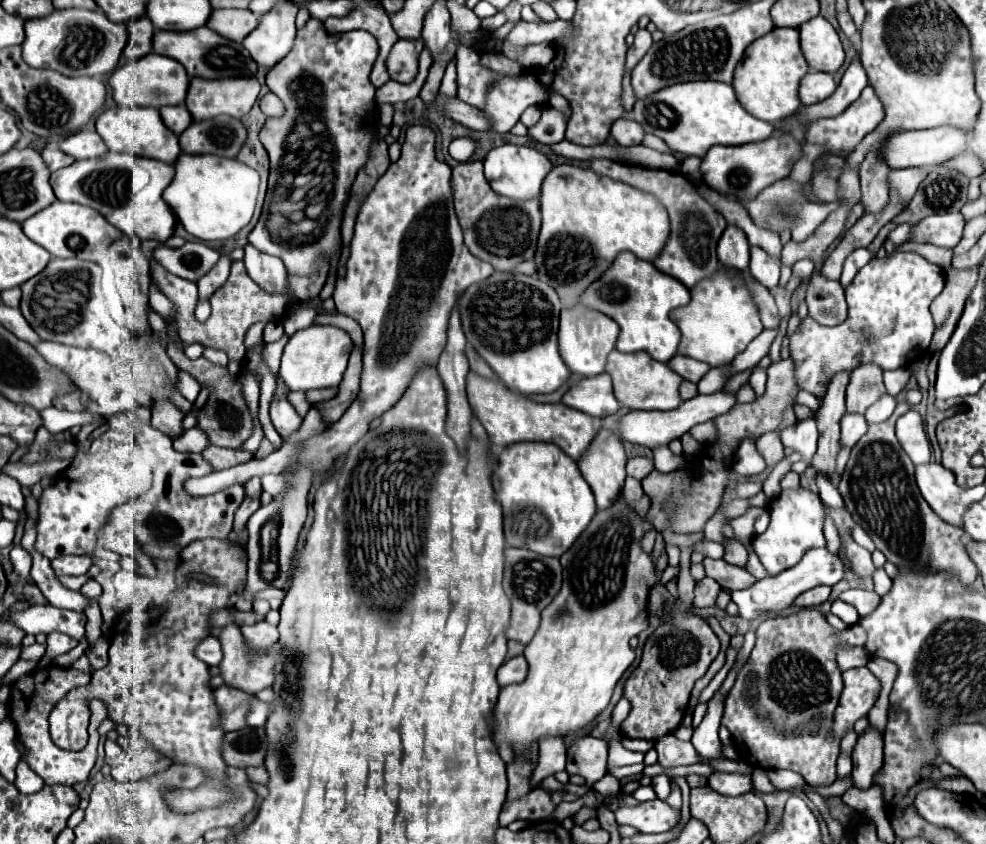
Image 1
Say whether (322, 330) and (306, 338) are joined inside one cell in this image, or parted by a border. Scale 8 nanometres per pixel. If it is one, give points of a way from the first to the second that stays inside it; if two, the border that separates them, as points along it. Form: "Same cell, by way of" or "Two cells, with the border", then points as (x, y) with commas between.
Same cell, by way of (314, 337)

